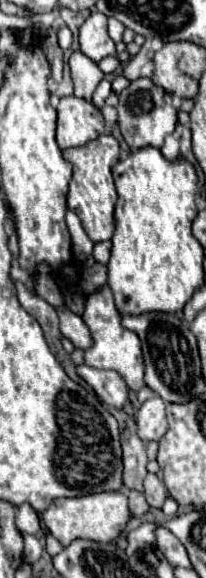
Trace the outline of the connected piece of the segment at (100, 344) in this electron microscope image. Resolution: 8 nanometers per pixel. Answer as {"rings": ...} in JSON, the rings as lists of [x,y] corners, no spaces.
{"rings":[[[108,285],[86,297],[86,307],[82,313],[82,321],[88,325],[92,333],[92,347],[86,349],[86,365],[96,369],[114,369],[118,371],[132,391],[140,391],[144,387],[144,359],[140,339],[134,331],[124,329],[120,325],[120,313],[112,303],[112,291]]]}

